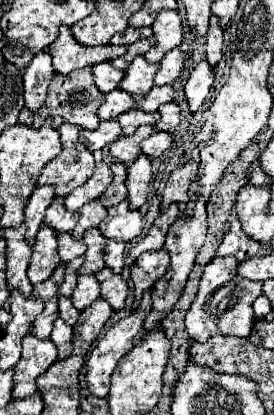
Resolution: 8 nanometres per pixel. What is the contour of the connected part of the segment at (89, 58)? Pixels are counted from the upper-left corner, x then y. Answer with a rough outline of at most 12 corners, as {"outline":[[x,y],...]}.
{"outline":[[60,26],[48,46],[54,70],[68,74],[114,60],[126,46],[78,44],[70,26]]}

